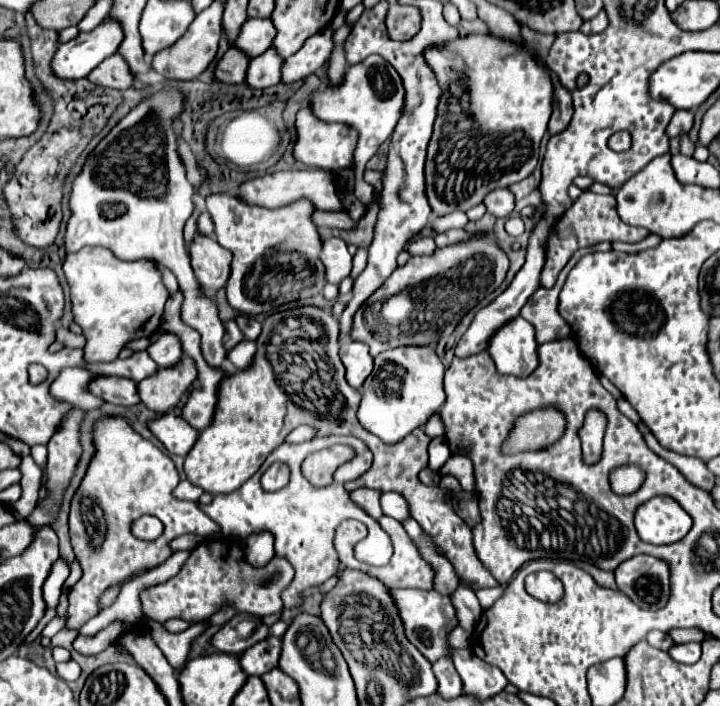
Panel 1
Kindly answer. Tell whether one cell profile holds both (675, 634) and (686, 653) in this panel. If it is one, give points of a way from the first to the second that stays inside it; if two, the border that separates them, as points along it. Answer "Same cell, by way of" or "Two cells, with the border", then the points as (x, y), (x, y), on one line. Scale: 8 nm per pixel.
Two cells, with the border (675, 644), (686, 644), (686, 642), (691, 641), (698, 641), (703, 643)

